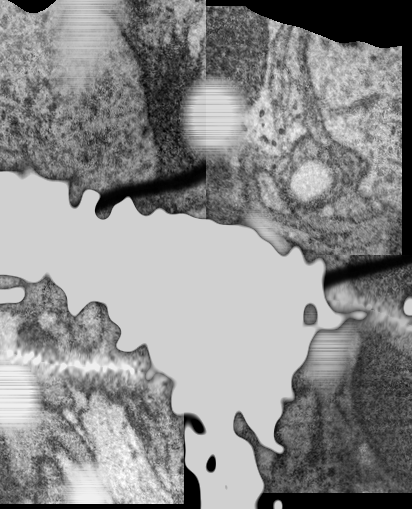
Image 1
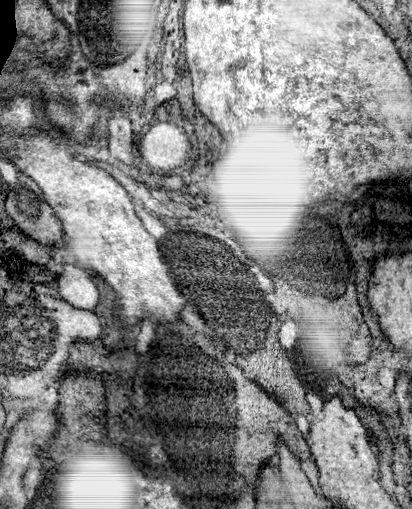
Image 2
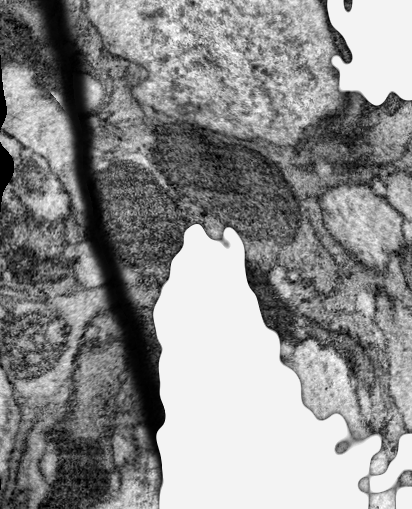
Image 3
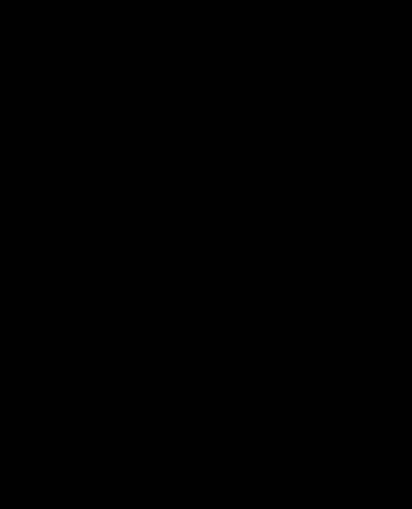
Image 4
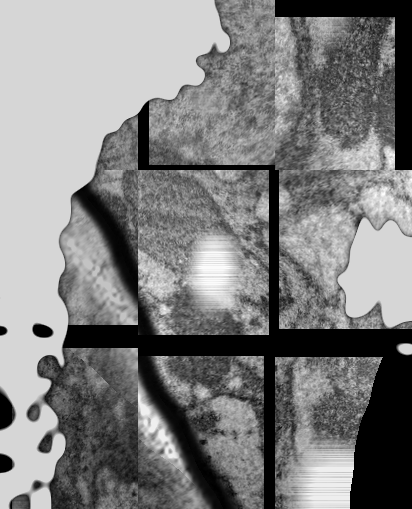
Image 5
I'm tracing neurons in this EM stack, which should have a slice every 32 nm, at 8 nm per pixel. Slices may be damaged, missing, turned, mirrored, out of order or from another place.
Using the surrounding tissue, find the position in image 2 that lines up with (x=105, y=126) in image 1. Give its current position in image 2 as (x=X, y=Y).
(x=370, y=130)

